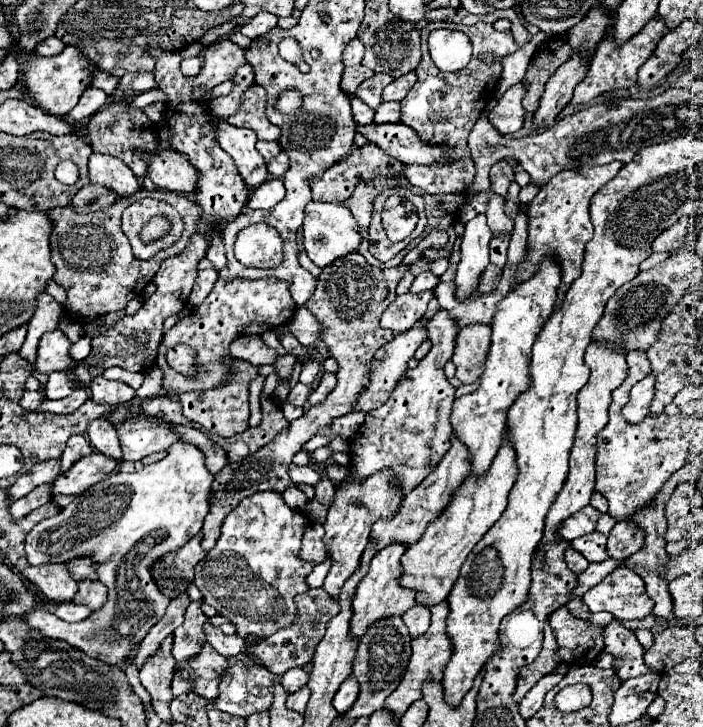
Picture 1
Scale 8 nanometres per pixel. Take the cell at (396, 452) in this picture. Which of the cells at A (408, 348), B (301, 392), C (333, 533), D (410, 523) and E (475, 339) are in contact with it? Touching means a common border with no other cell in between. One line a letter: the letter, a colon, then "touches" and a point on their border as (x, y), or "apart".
A: touches (390, 393)
B: apart
C: touches (380, 472)
D: touches (433, 469)
E: touches (454, 343)

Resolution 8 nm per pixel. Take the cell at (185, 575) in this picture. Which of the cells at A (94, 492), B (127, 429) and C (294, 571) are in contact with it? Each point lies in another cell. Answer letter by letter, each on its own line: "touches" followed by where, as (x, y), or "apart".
A: touches (159, 557)
B: apart
C: touches (196, 564)

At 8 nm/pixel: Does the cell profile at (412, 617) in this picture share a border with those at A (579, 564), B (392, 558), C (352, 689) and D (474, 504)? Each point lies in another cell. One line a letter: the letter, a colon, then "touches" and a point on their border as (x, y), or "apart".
A: apart
B: touches (408, 609)
C: apart
D: touches (422, 605)

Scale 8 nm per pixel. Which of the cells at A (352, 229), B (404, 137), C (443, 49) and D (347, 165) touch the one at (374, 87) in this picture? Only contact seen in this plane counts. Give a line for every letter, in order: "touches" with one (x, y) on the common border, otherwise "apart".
A: apart
B: apart
C: apart
D: apart

